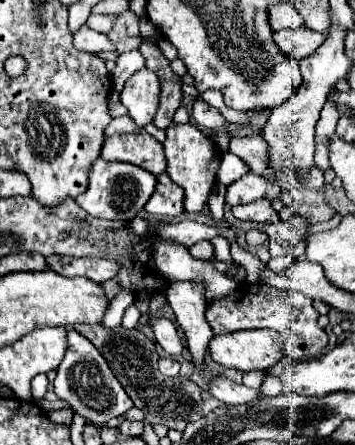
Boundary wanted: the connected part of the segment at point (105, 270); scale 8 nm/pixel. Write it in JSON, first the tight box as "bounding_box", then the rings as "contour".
{"bounding_box":[46,255,120,283],"contour":[[[52,255],[46,259],[50,269],[64,277],[86,277],[96,283],[106,283],[114,279],[120,271],[116,261],[94,259],[94,257],[68,257],[68,255]]]}

